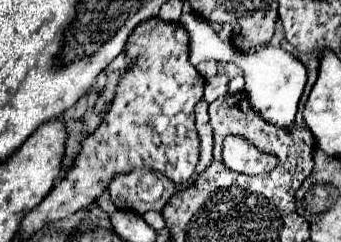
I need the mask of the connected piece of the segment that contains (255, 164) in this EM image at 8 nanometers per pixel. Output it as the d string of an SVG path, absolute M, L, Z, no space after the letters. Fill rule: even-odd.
M227 136L223 142L223 162L243 174L261 174L261 170L271 170L277 166L273 154L261 152L243 136Z

